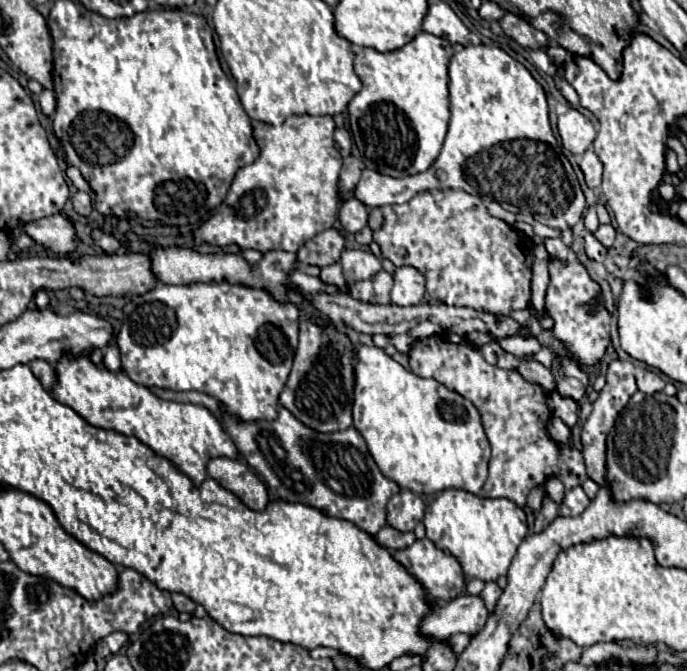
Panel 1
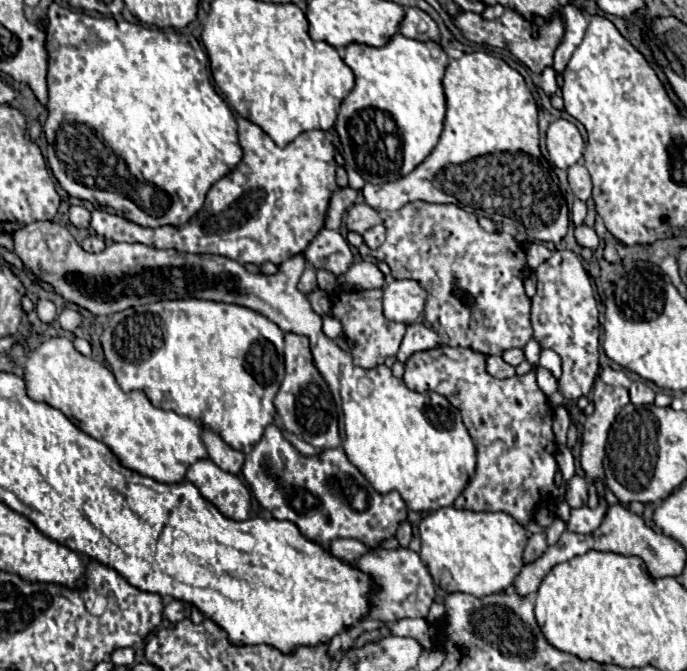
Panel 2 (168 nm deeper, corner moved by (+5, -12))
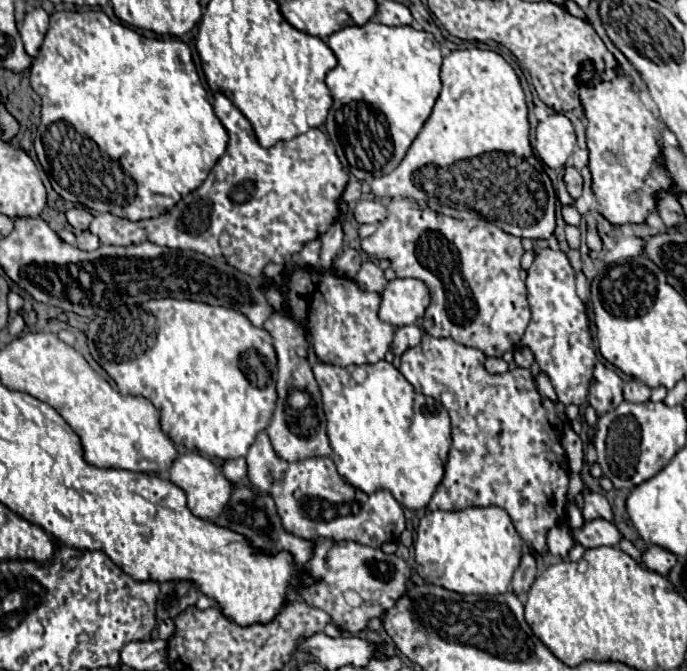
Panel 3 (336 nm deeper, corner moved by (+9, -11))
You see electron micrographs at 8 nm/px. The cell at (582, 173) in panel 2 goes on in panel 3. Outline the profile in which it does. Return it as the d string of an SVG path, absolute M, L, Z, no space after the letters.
M566 165L566 171L564 171L564 183L566 183L566 189L568 193L578 199L580 193L582 193L582 175L572 167L572 165Z

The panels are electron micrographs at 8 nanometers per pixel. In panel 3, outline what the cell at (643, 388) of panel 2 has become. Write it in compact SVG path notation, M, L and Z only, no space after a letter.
M632 379L624 383L624 399L628 403L644 403L650 399L650 387Z

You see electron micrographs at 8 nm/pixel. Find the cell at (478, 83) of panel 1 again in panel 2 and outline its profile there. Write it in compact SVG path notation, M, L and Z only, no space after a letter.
M470 52L464 54L460 60L452 60L448 64L444 74L444 92L448 100L448 110L444 130L436 148L408 176L380 186L366 184L362 190L364 200L372 208L384 212L394 212L408 202L424 200L438 204L456 204L466 212L492 220L502 214L504 218L522 226L522 230L530 238L558 244L568 232L568 204L560 192L558 178L556 182L552 180L552 170L540 152L538 108L524 78L502 58L490 56L486 52Z

